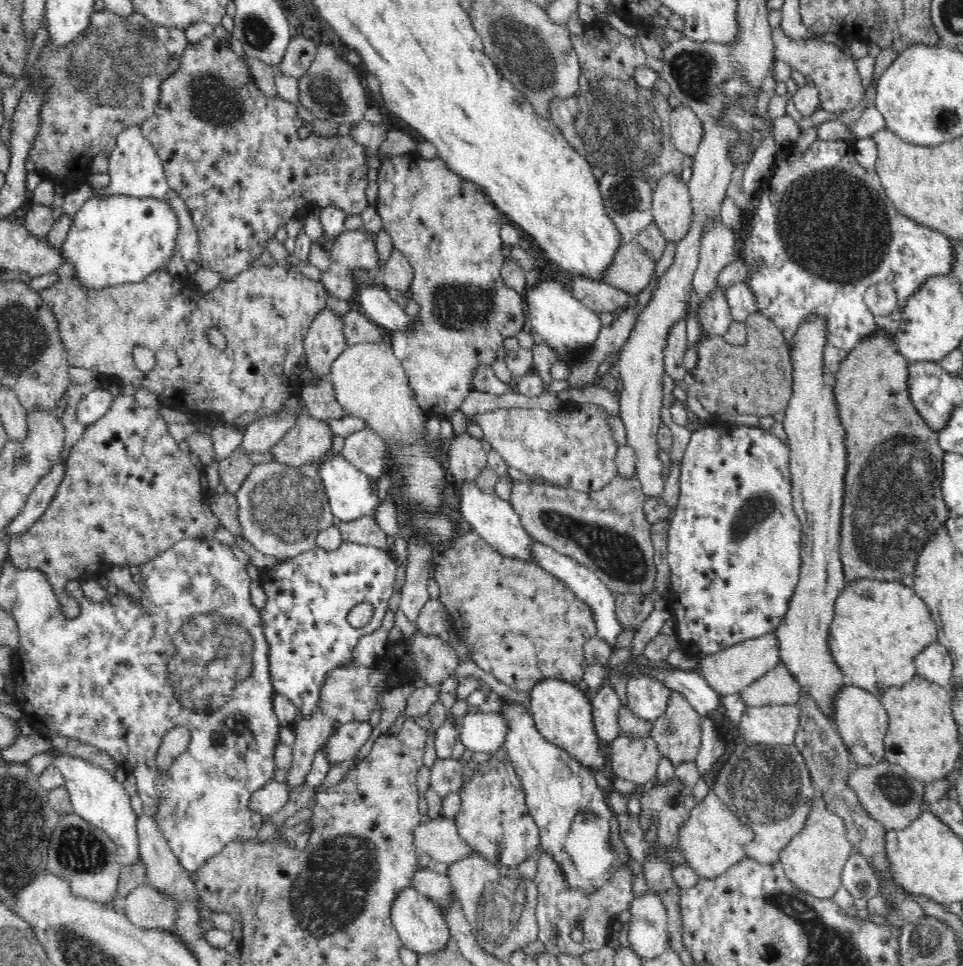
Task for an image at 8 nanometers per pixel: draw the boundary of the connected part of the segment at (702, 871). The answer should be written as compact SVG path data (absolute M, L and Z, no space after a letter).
M709 790L702 802L695 804L690 818L678 832L678 850L683 852L688 866L697 872L699 877L708 880L724 874L737 862L747 858L745 845L753 837L752 829L733 814L714 791Z

